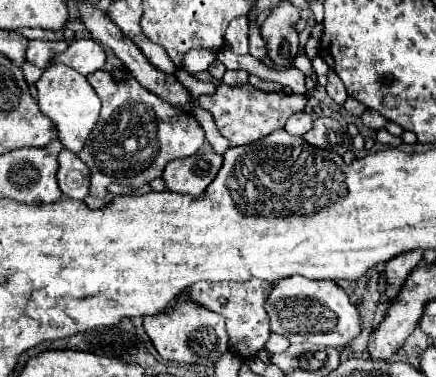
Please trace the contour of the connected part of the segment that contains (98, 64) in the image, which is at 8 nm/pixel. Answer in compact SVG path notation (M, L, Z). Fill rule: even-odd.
M76 39L68 45L68 49L56 57L52 57L50 63L64 63L72 69L76 69L82 75L90 75L104 67L106 55L100 43L94 39Z

